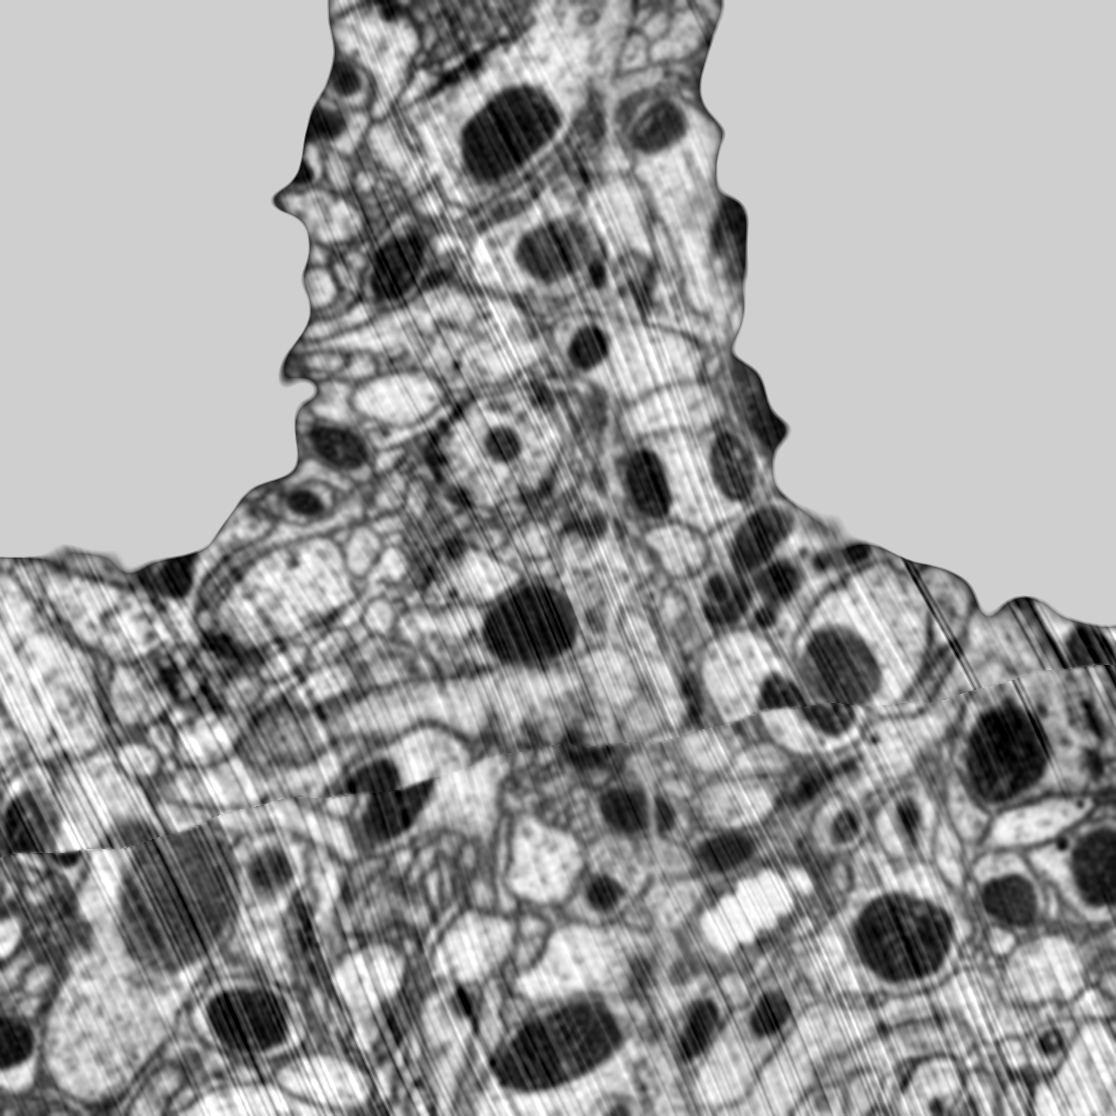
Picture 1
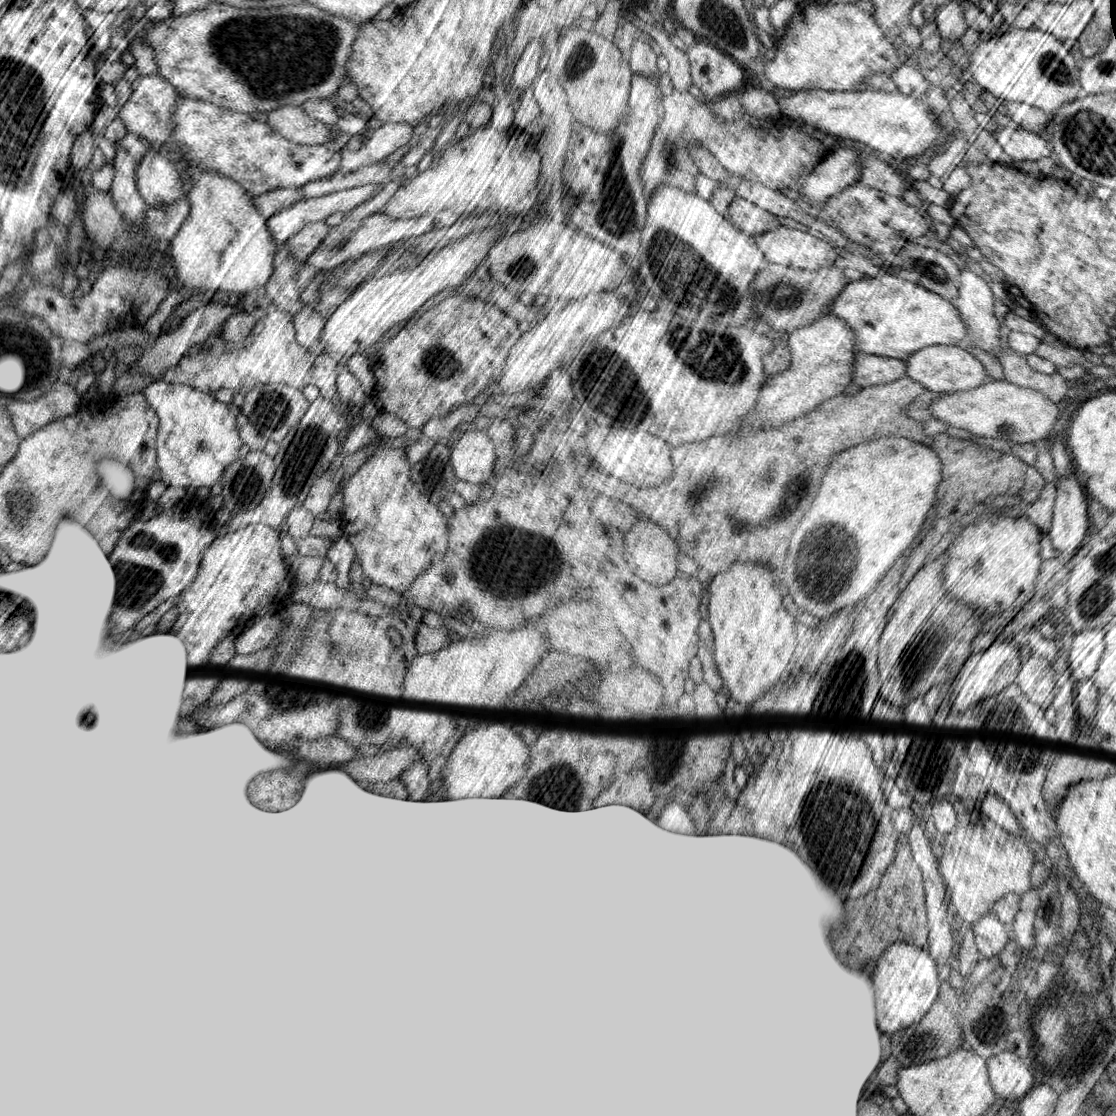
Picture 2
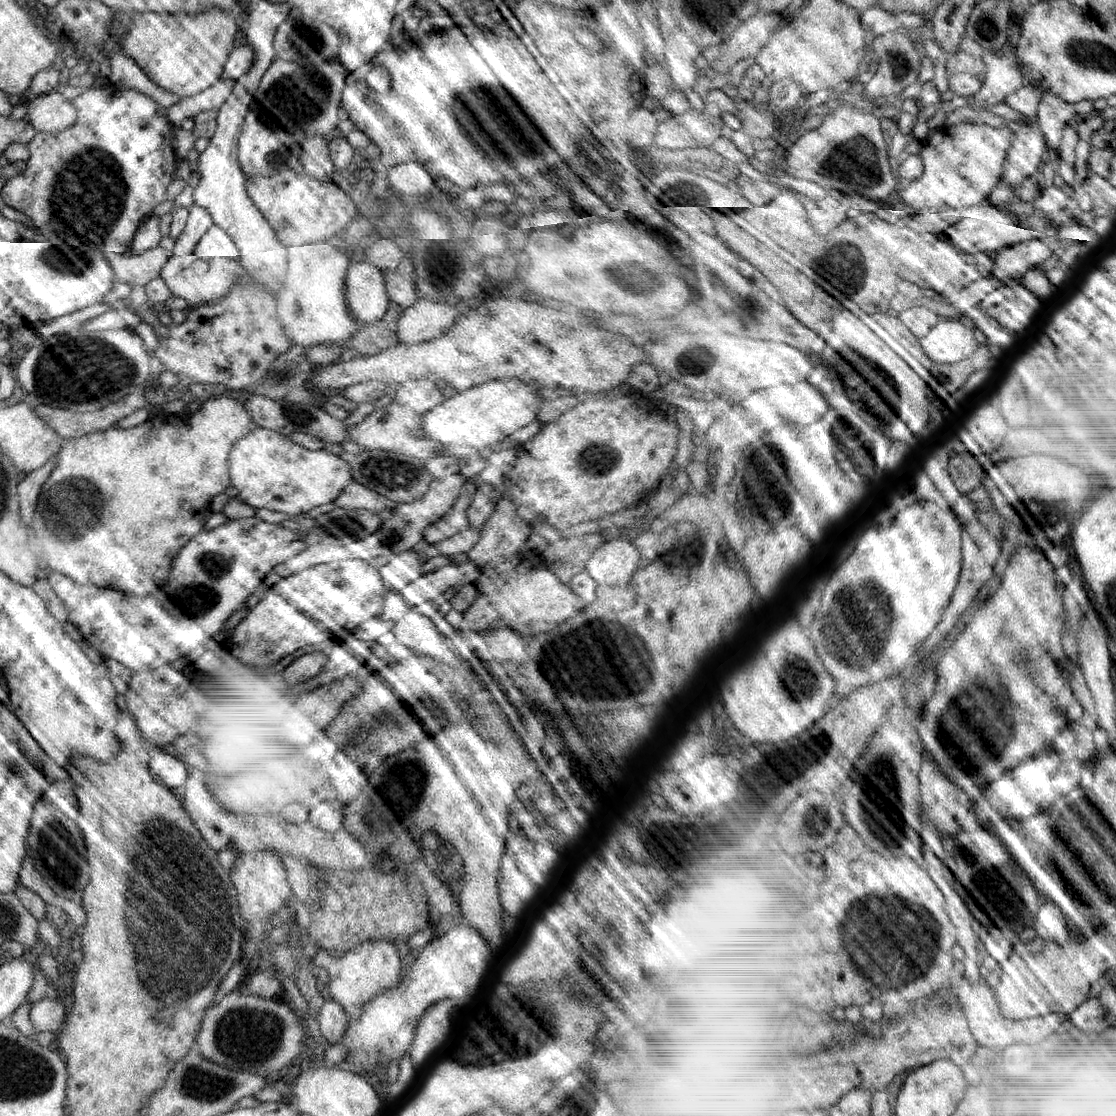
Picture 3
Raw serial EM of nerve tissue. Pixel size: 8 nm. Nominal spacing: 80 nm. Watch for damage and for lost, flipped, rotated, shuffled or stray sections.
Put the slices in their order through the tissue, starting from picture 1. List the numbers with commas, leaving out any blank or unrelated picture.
1, 3, 2

